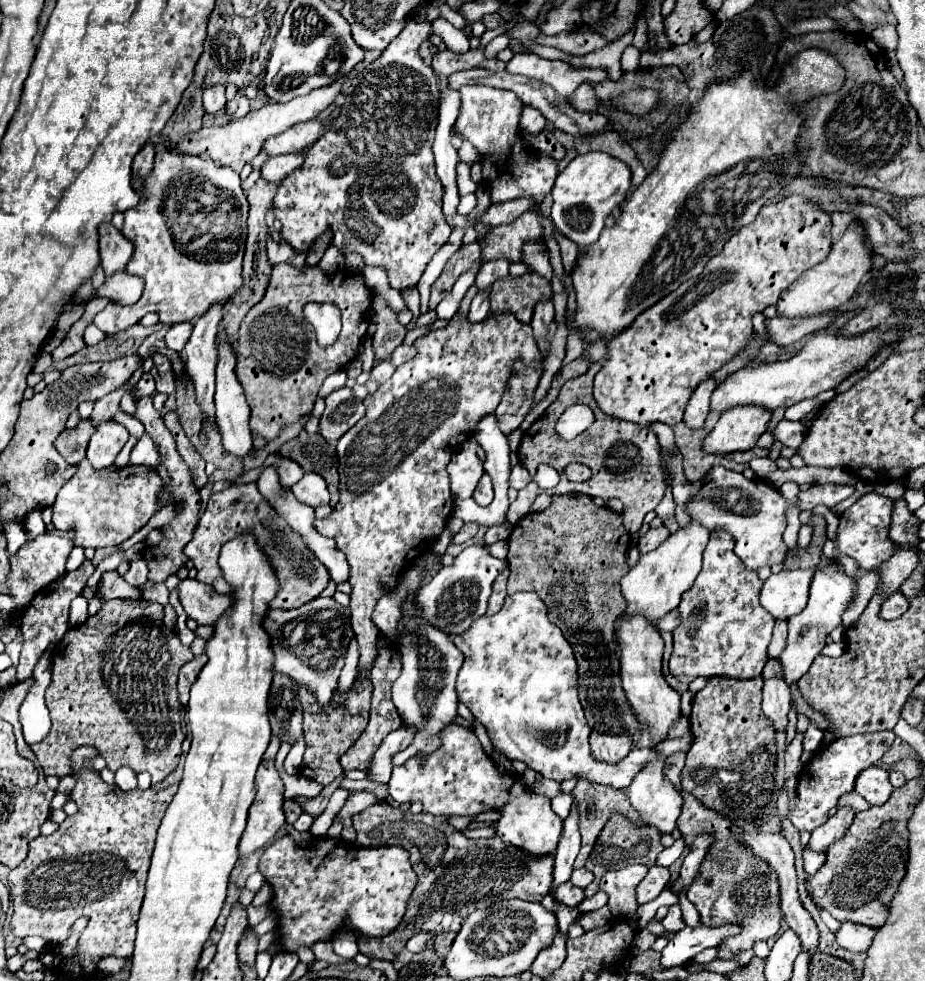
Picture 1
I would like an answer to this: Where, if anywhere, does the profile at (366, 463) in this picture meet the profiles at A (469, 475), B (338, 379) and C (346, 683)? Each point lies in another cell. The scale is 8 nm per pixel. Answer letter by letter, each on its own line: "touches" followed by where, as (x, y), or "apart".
A: touches (449, 478)
B: apart
C: touches (358, 657)

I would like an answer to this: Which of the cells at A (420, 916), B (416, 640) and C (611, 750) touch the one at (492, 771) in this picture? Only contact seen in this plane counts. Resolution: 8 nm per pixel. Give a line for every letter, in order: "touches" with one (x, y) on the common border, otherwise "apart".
A: touches (522, 848)
B: touches (430, 752)
C: apart

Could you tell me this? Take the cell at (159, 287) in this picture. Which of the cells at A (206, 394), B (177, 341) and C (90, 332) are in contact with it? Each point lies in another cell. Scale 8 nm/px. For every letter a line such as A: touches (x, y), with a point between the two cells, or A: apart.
A: touches (209, 309)
B: touches (181, 322)
C: touches (100, 329)

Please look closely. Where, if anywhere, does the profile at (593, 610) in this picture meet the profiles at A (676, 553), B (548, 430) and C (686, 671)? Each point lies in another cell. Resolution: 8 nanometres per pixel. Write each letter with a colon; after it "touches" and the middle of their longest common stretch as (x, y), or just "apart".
A: touches (621, 595)
B: touches (575, 493)
C: apart

